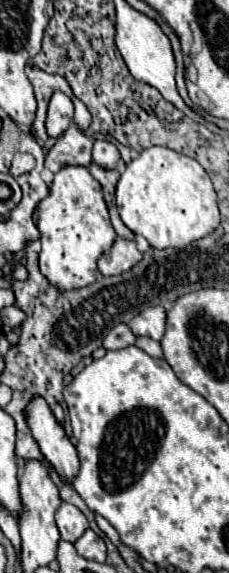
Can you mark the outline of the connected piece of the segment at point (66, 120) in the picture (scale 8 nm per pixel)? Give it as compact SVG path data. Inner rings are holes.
M56 91L50 99L48 107L48 117L46 117L46 131L50 137L60 137L62 131L72 123L74 117L74 105L68 95L62 91Z

